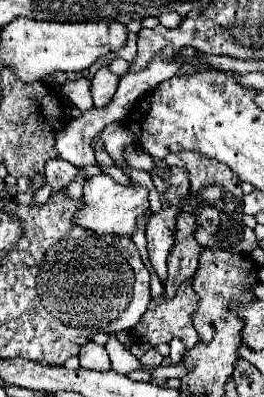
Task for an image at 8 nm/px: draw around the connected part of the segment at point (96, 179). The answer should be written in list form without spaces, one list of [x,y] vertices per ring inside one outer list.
[[[98,174],[86,180],[84,184],[84,208],[76,214],[76,224],[96,232],[96,234],[120,234],[132,236],[138,228],[140,216],[150,216],[150,202],[148,202],[148,188],[138,182],[118,184],[108,174]]]

